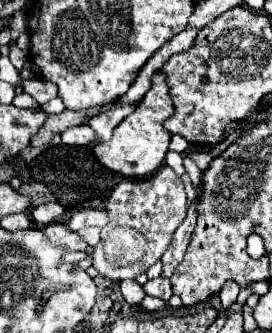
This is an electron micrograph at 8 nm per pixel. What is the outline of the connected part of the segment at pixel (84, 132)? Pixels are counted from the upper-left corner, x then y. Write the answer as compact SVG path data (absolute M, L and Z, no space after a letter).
M88 124L72 126L72 128L64 130L60 136L62 136L62 144L66 144L66 146L86 146L92 140L96 140L96 134L92 132L92 128Z

